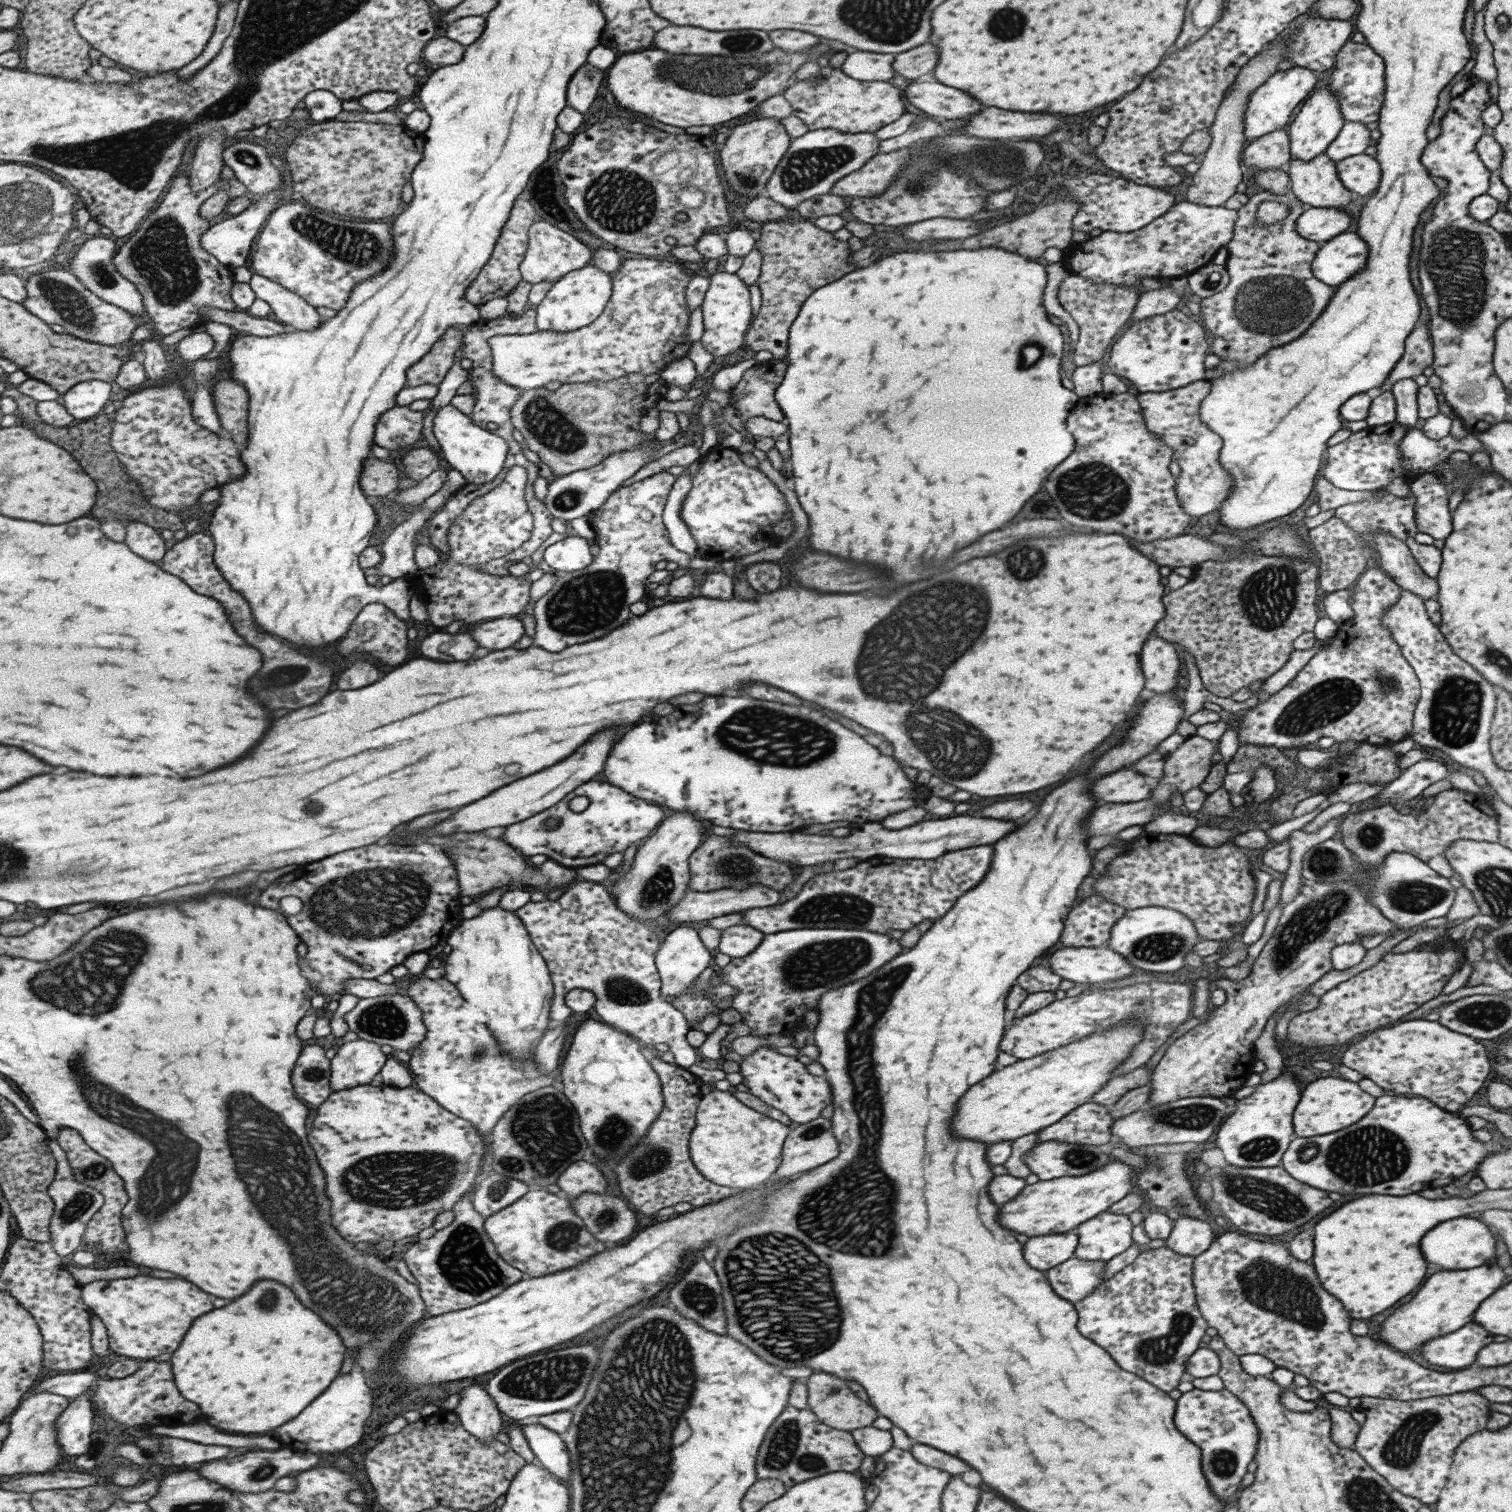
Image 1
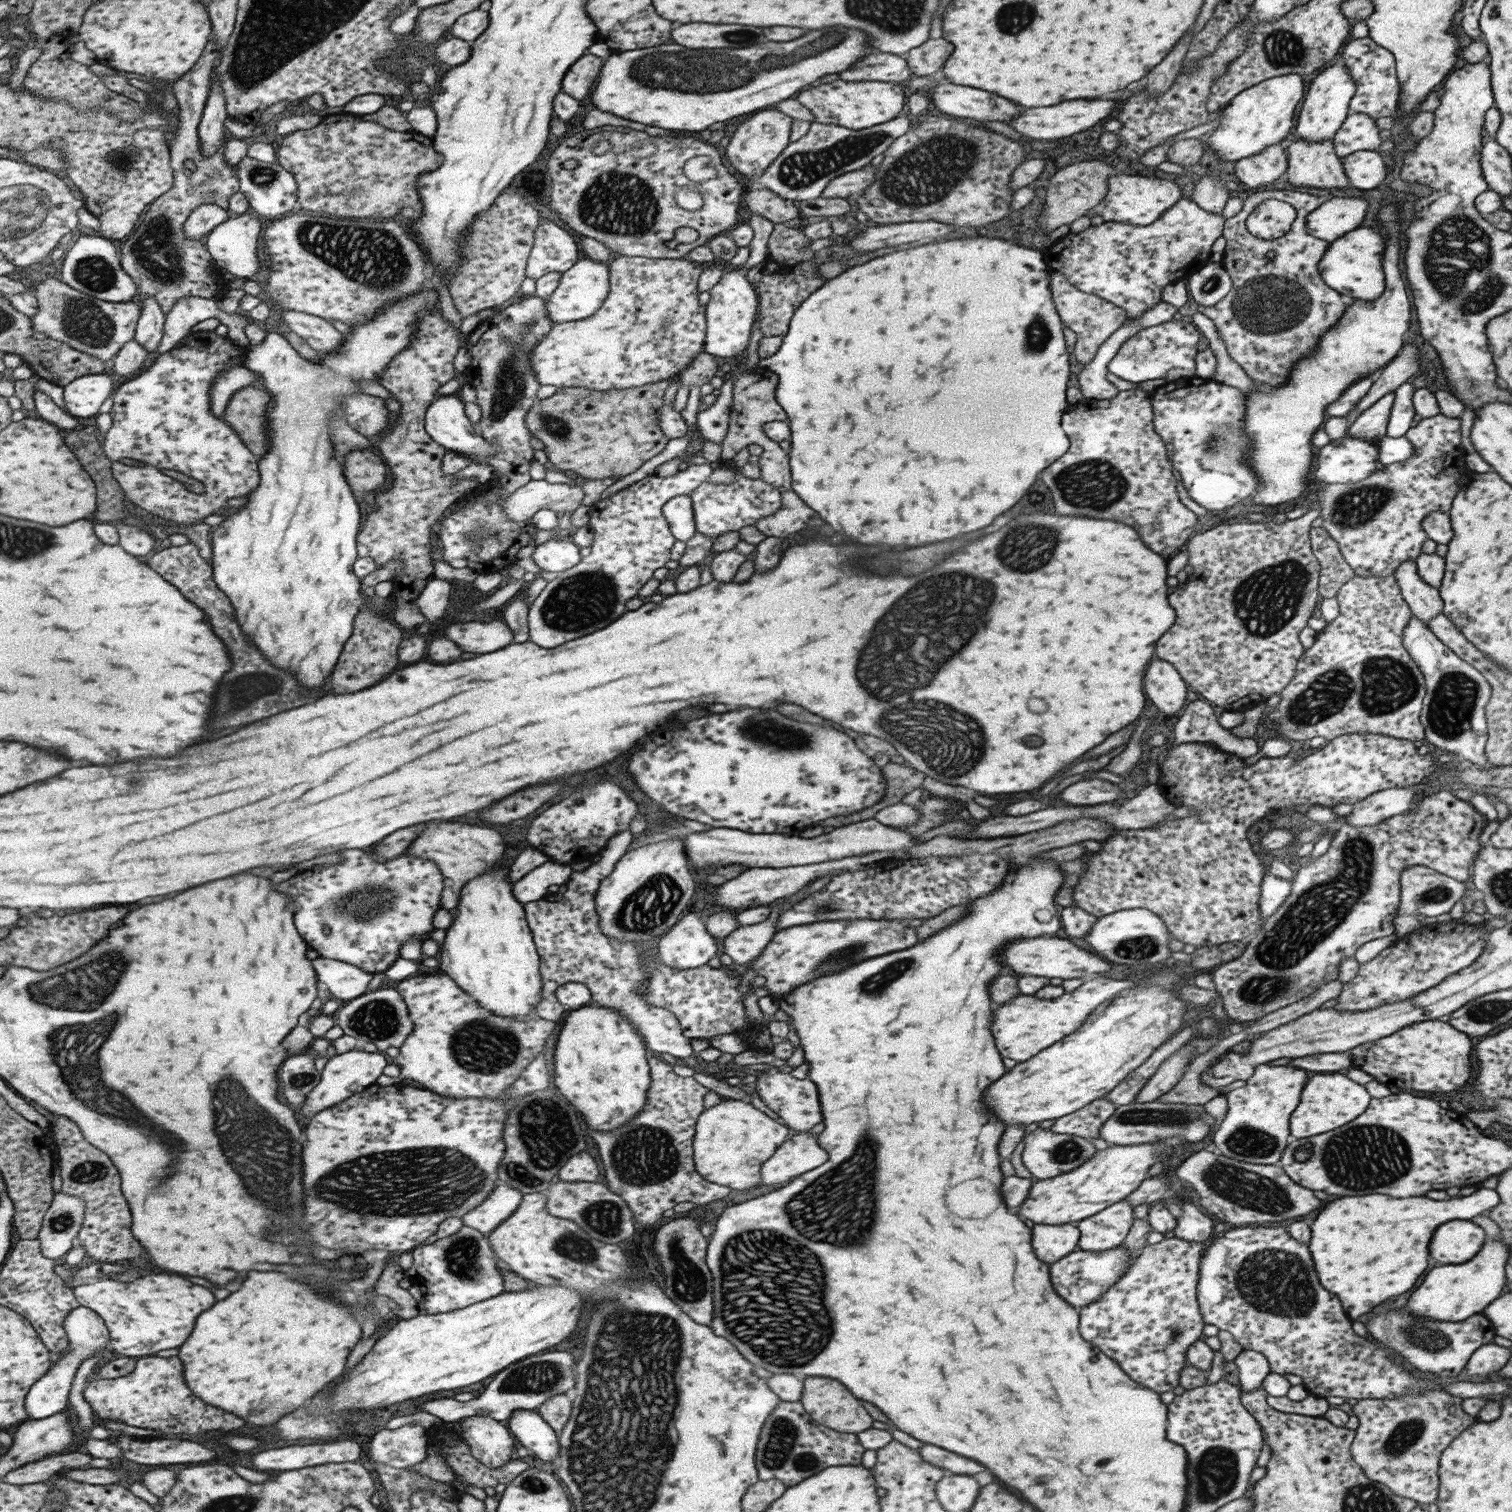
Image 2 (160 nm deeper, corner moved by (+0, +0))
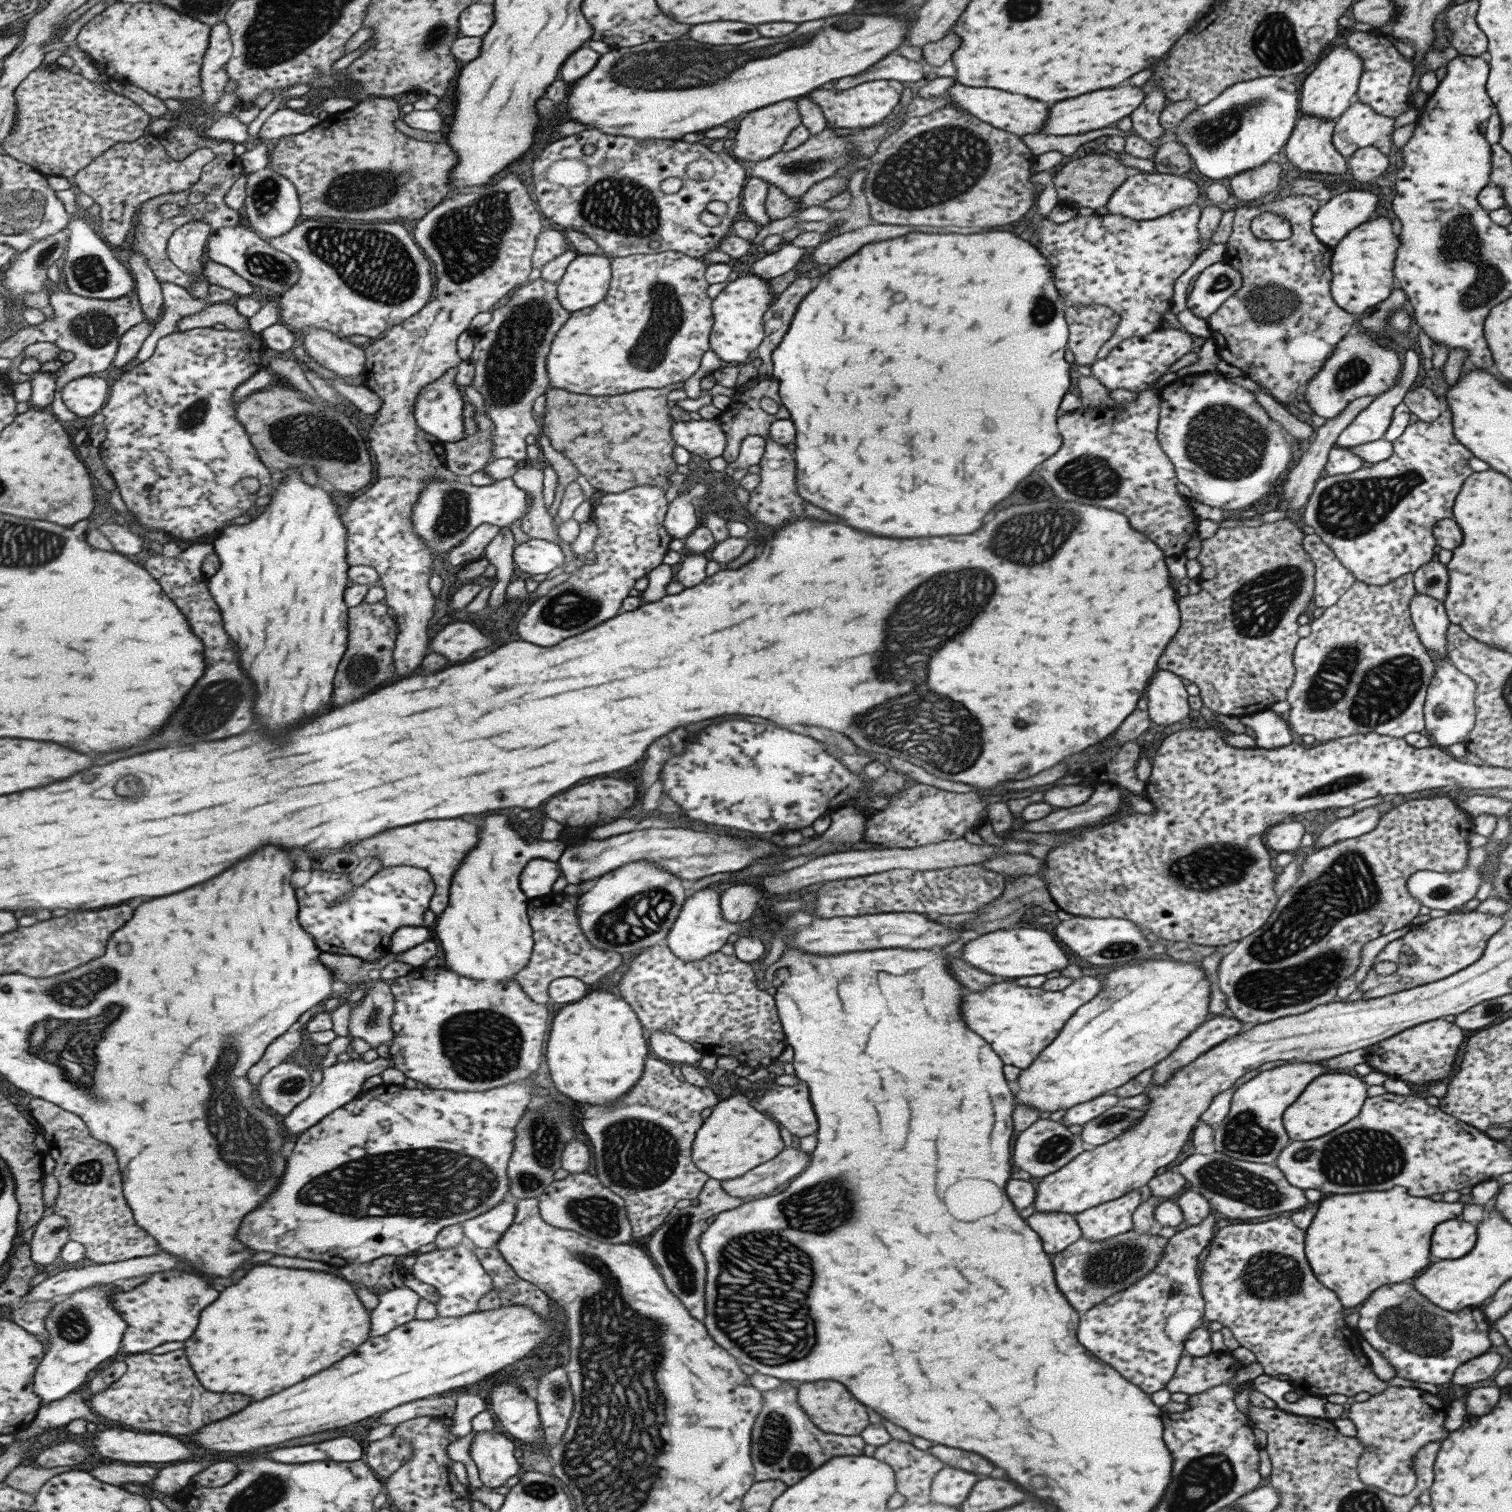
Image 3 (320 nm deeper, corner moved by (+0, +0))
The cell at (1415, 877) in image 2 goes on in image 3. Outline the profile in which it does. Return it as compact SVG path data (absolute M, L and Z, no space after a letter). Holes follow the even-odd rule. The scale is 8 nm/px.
M1483 846L1469 849L1468 857L1463 868L1455 872L1435 872L1435 871L1417 871L1408 876L1406 887L1409 896L1417 900L1419 906L1427 906L1435 910L1453 910L1453 908L1464 908L1465 902L1474 898L1479 884L1485 877L1485 865L1487 863L1486 852Z

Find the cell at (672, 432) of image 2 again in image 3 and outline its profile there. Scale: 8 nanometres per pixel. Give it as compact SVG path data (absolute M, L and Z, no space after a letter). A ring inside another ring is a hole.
M674 413L671 424L670 435L677 446L707 461L722 455L726 440L717 420L681 421Z

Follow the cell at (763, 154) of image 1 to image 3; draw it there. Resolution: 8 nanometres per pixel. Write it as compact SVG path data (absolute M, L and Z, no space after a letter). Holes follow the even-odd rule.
M787 99L748 112L747 116L739 120L733 145L728 152L739 161L757 162L781 151L780 148L784 145L787 135L800 124L796 101Z

